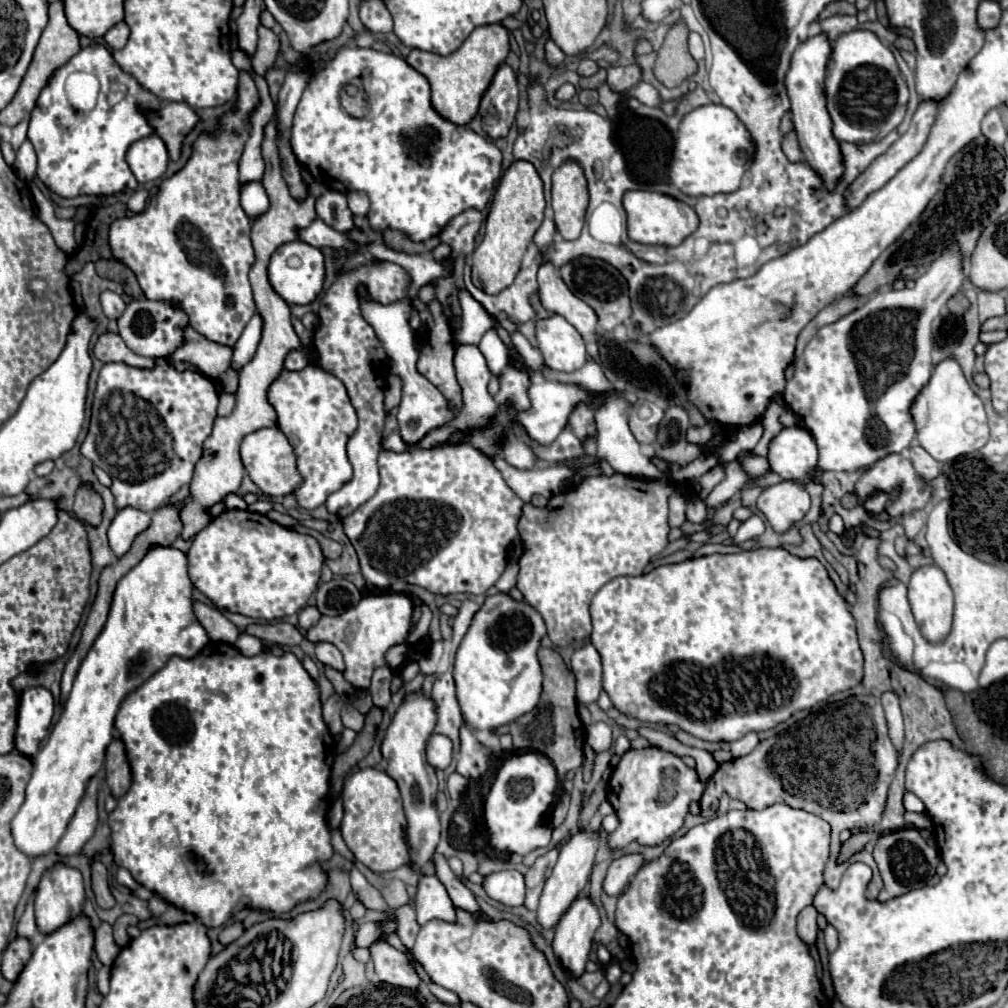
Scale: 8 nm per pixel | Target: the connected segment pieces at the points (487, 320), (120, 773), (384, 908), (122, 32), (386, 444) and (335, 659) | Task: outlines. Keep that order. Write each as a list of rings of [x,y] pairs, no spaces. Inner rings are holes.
[[[467,290],[459,292],[461,308],[463,308],[463,324],[461,330],[455,332],[455,344],[475,344],[478,345],[483,334],[495,324],[495,320],[483,310],[479,302],[471,298]]]
[[[113,740],[107,746],[105,772],[107,772],[105,782],[111,788],[111,794],[115,798],[121,798],[129,790],[129,786],[131,786],[131,768],[127,764],[125,746],[123,746],[121,740]]]
[[[355,866],[351,868],[351,886],[353,886],[353,892],[355,892],[357,900],[359,900],[365,908],[377,910],[377,912],[389,912],[389,906],[387,906],[387,902],[383,900],[381,892],[379,892],[375,886],[371,886],[371,884],[365,880],[365,876],[363,876]]]
[[[119,22],[103,38],[113,50],[121,50],[127,44],[127,40],[129,40],[129,26],[125,22]]]
[[[393,432],[389,438],[385,438],[383,442],[381,442],[381,446],[385,448],[385,450],[393,450],[393,452],[405,452],[409,446],[401,440],[401,436],[399,436],[399,432]]]
[[[317,644],[315,646],[315,654],[317,654],[317,660],[323,662],[325,666],[331,666],[331,668],[335,668],[339,672],[345,672],[343,656],[333,644]]]

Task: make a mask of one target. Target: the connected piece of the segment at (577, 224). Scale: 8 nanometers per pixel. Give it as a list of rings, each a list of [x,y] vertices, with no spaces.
[[[565,162],[563,166],[559,166],[555,170],[553,188],[551,188],[551,206],[555,212],[555,226],[565,240],[577,240],[579,238],[581,228],[583,228],[587,202],[589,202],[589,194],[587,194],[587,182],[585,182],[583,170],[575,162]]]

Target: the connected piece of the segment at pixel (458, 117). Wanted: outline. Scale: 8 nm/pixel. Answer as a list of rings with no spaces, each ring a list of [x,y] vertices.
[[[501,24],[477,26],[467,40],[449,56],[425,52],[413,48],[405,62],[423,74],[431,84],[431,106],[453,124],[467,126],[469,120],[477,114],[483,92],[487,90],[497,66],[505,60],[509,52],[509,32]]]

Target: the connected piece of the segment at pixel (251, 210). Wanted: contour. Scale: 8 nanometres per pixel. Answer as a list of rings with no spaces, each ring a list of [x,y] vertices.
[[[251,182],[241,186],[241,206],[247,212],[247,216],[253,216],[253,218],[263,214],[269,208],[269,198],[261,182]]]

